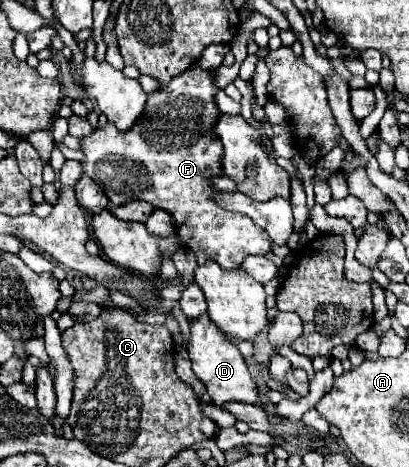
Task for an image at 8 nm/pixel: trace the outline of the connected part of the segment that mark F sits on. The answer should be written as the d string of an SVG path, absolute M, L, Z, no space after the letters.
M198 65L190 67L190 71L184 71L166 87L148 95L142 119L138 119L130 131L118 131L114 125L106 125L104 129L96 129L92 135L80 139L80 151L84 153L82 171L90 175L94 183L100 183L112 207L130 201L148 201L170 213L182 245L194 251L198 263L200 257L206 257L214 259L222 269L236 269L248 255L268 255L270 237L262 227L256 227L250 217L220 209L214 200L215 186L210 179L222 175L222 143L218 143L218 135L214 135L214 123L220 117L220 109L214 101L216 93L216 73L204 71Z

